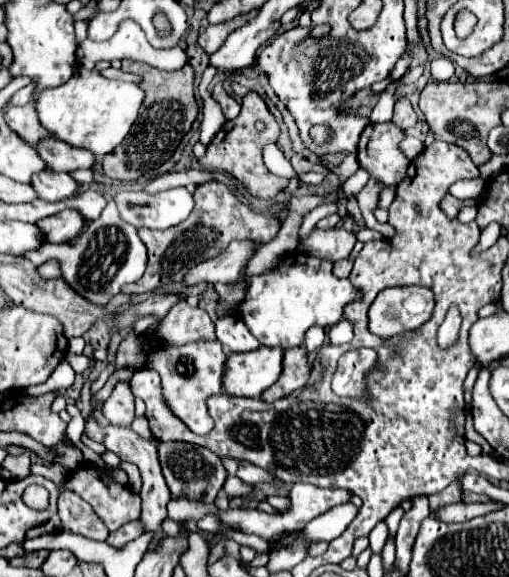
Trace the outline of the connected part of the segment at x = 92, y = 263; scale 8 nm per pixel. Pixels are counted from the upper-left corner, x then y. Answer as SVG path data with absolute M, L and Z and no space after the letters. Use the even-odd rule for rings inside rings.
M108 202L102 210L100 218L94 220L84 234L76 240L76 244L42 244L42 248L34 248L34 252L26 252L26 260L34 266L44 264L48 258L56 258L62 268L62 278L86 300L94 304L108 304L112 296L116 296L124 284L134 282L146 270L146 246L142 244L138 230L124 222L118 214L118 206ZM58 246L58 248L52 248ZM64 246L64 258L62 258Z

